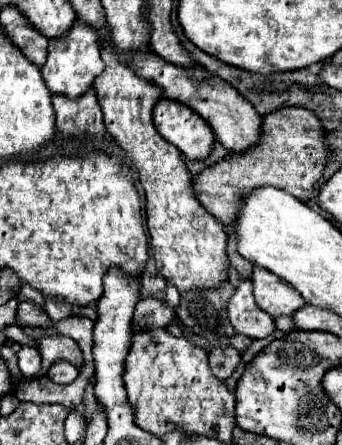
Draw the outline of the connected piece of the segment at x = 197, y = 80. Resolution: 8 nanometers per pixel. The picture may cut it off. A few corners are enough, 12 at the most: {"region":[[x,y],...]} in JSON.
{"region":[[158,54],[132,68],[190,106],[228,152],[260,144],[262,116],[228,82]]}

